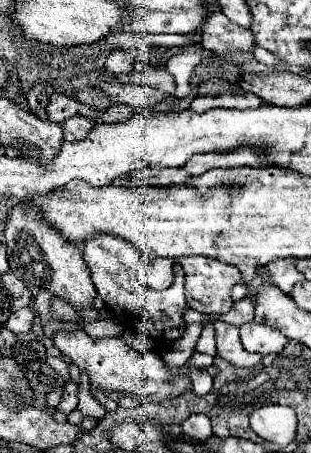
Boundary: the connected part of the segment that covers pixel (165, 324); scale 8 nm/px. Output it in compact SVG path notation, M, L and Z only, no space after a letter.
M94 233L84 241L84 257L92 273L92 281L96 293L104 299L104 303L114 311L114 317L120 325L134 333L144 333L152 341L174 343L178 341L184 331L184 313L190 309L184 299L184 269L182 265L174 265L174 283L166 291L156 291L152 287L140 285L136 277L136 263L142 261L142 253L126 239L114 237L110 233Z

